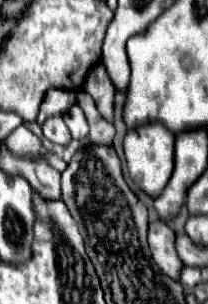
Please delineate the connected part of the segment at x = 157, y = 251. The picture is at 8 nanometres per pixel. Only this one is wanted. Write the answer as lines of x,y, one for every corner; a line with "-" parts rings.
155,221
149,225
149,247
155,263
161,267
165,275
171,279
181,277
181,269
185,267
175,253
175,231
165,221

